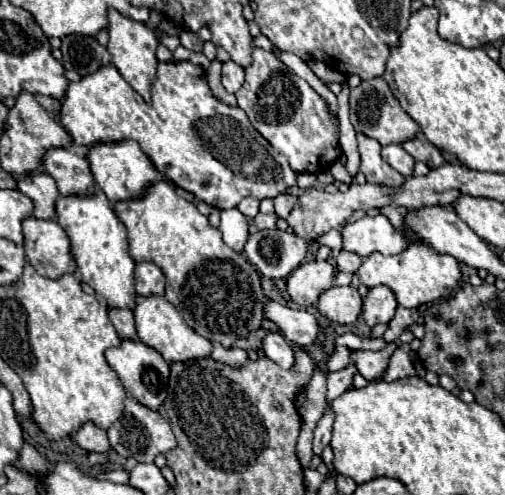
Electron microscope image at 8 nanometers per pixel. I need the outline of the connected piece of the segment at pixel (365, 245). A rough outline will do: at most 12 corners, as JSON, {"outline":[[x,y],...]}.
{"outline":[[384,215],[344,225],[344,249],[396,255],[412,245]]}

